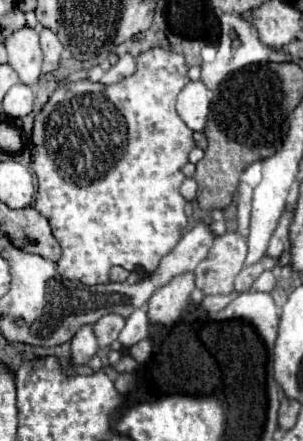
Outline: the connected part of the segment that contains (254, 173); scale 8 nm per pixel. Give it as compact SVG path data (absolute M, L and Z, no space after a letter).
M262 160L255 161L255 163L251 163L251 165L247 165L247 169L241 173L241 177L239 177L239 185L241 183L247 183L249 187L253 187L253 193L255 193L255 187L261 183L261 179L263 179L263 163Z

